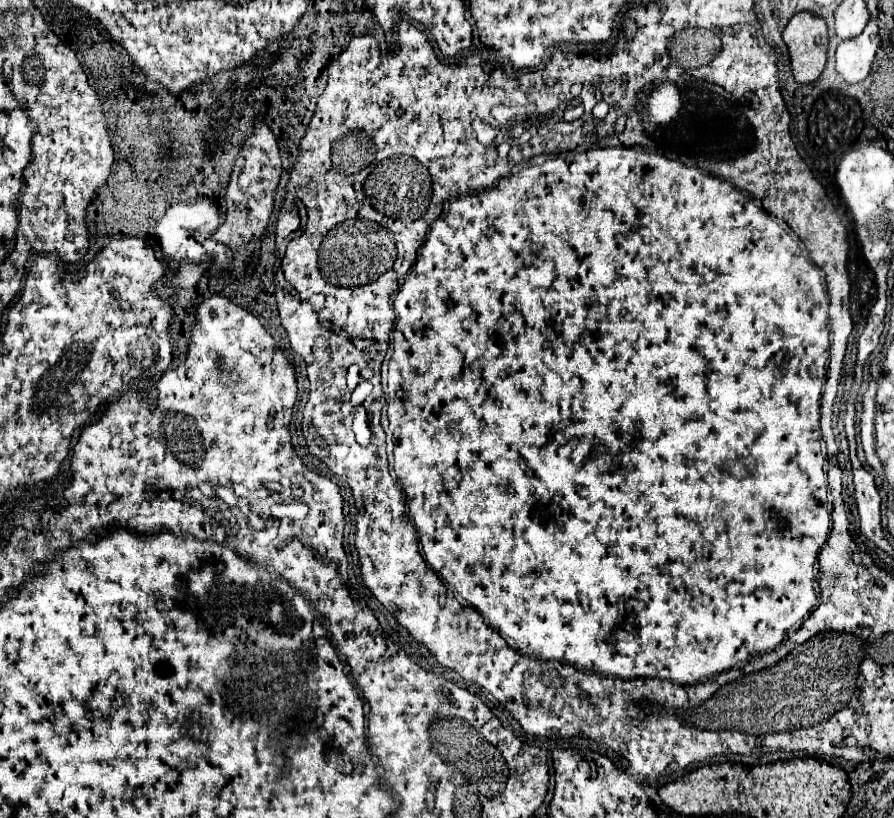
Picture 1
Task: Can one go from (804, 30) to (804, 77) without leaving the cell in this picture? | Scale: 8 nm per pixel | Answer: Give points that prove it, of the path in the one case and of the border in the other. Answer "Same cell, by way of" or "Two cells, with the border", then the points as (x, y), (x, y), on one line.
Same cell, by way of (811, 57)

